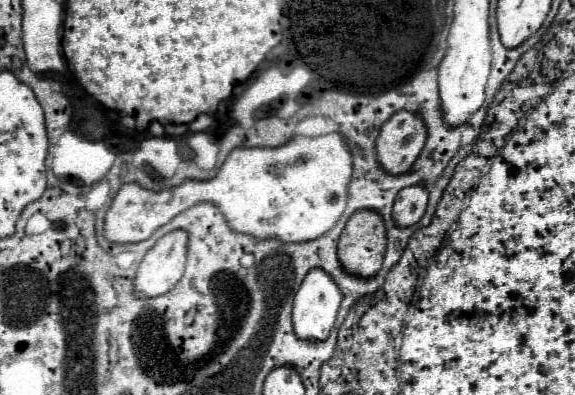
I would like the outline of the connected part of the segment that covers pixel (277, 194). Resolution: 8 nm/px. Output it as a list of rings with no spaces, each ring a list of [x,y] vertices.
[[[339,132],[317,138],[295,136],[291,142],[279,148],[235,148],[219,168],[217,176],[211,180],[185,180],[183,184],[161,192],[145,190],[139,184],[123,184],[105,214],[105,238],[117,244],[147,240],[157,228],[167,224],[177,214],[189,210],[199,202],[211,202],[219,208],[229,228],[237,234],[247,234],[257,240],[275,238],[281,242],[309,242],[323,236],[341,218],[347,204],[347,184],[351,180],[351,172],[351,152]]]

